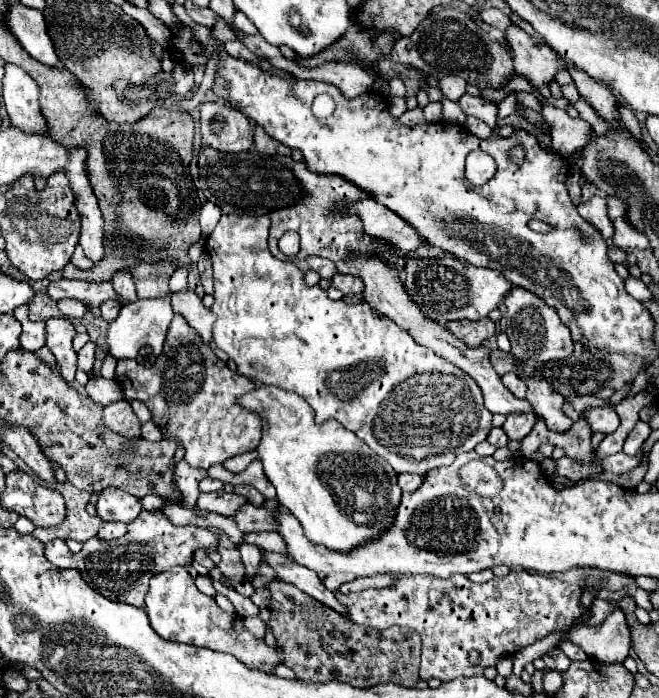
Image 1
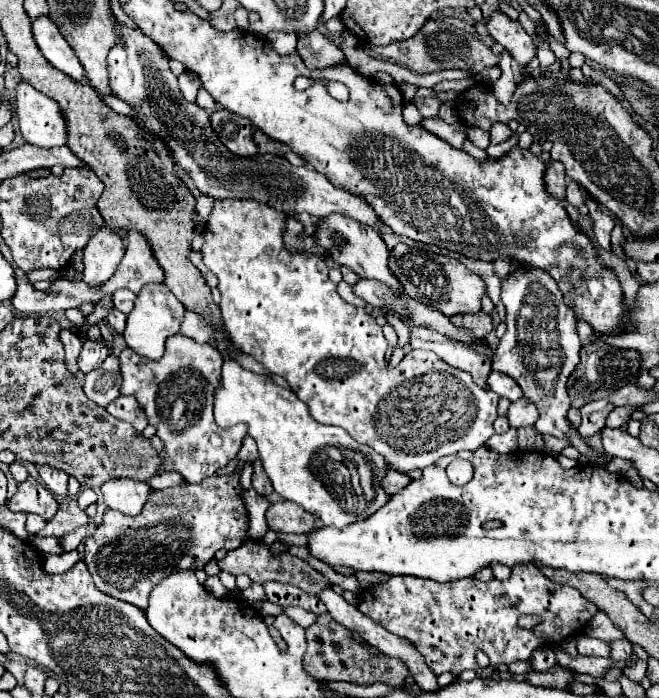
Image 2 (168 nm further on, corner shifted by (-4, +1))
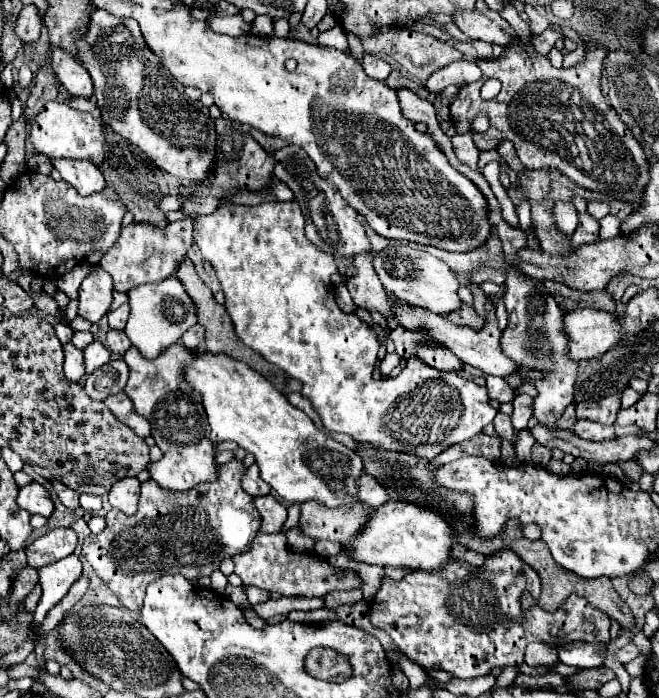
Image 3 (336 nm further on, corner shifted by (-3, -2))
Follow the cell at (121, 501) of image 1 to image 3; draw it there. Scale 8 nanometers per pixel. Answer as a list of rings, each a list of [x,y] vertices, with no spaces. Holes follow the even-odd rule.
[[[125,477],[117,481],[109,491],[109,503],[123,511],[125,515],[133,515],[137,511],[137,501],[141,495],[141,483],[137,477]]]

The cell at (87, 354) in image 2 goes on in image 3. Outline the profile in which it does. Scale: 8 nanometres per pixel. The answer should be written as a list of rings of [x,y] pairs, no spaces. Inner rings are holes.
[[[93,341],[89,347],[83,349],[85,353],[85,369],[87,373],[93,373],[95,369],[99,369],[101,365],[105,365],[111,359],[111,353],[105,345],[101,345],[99,341]]]

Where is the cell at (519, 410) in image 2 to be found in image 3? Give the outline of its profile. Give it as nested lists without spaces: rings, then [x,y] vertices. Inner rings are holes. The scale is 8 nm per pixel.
[[[517,395],[513,399],[513,415],[511,415],[513,427],[517,431],[525,429],[531,415],[533,415],[533,399],[529,395]]]

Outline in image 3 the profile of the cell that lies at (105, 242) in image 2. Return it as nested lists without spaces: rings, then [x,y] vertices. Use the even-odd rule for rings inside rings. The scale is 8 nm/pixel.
[[[97,265],[95,273],[87,275],[79,287],[77,315],[95,325],[109,311],[111,293],[113,293],[111,277],[109,273],[103,273],[103,269]]]

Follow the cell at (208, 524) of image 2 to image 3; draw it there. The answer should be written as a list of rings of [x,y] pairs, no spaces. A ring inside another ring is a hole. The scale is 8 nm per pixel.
[[[231,459],[219,465],[219,477],[215,481],[199,483],[187,493],[145,481],[141,485],[139,509],[133,517],[119,513],[119,509],[107,513],[105,531],[85,539],[83,555],[99,579],[119,597],[123,607],[139,611],[145,587],[155,577],[169,573],[179,573],[189,581],[209,577],[225,557],[249,549],[247,545],[257,535],[261,517],[253,505],[253,497],[241,489],[243,473],[243,463]]]

